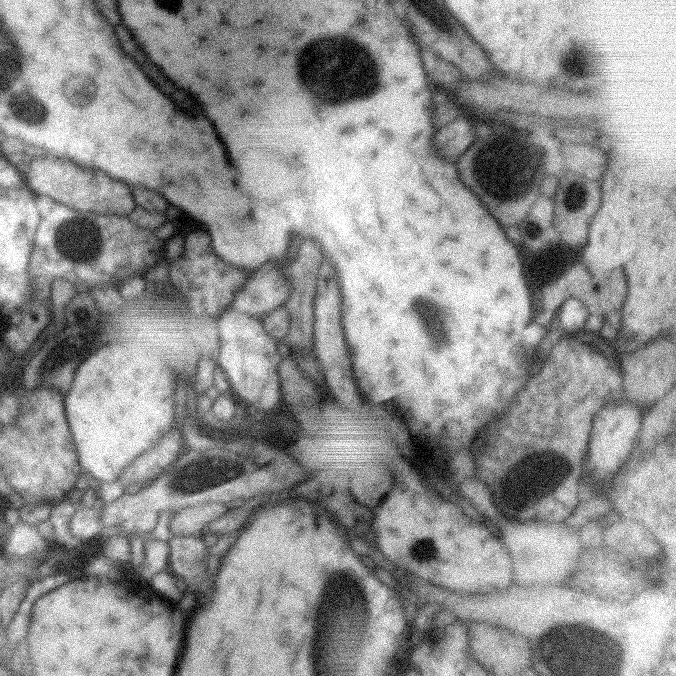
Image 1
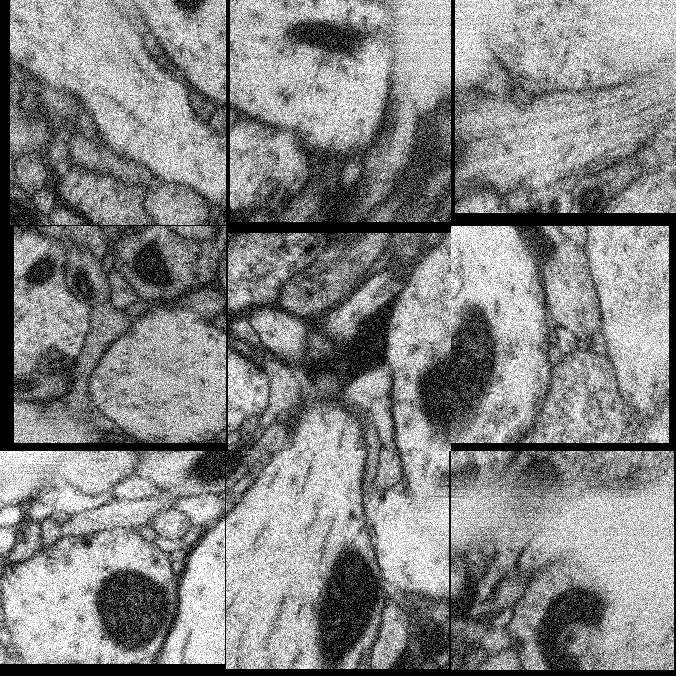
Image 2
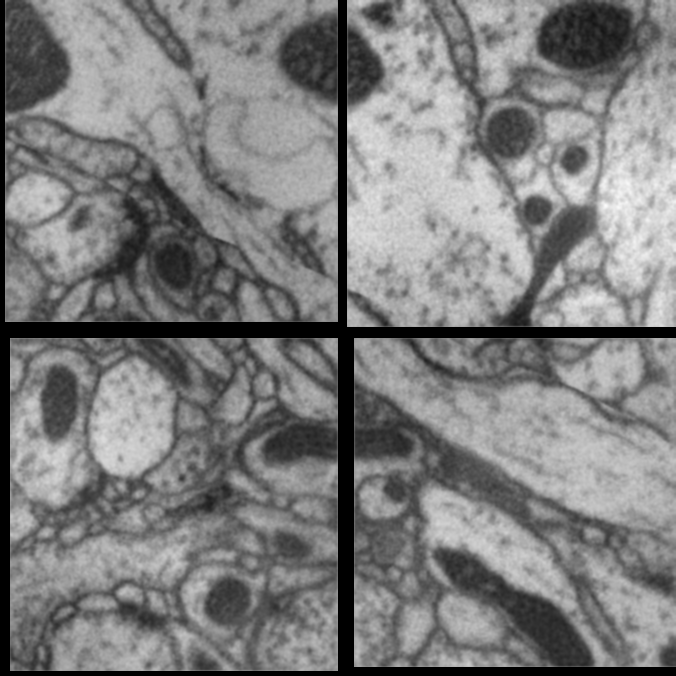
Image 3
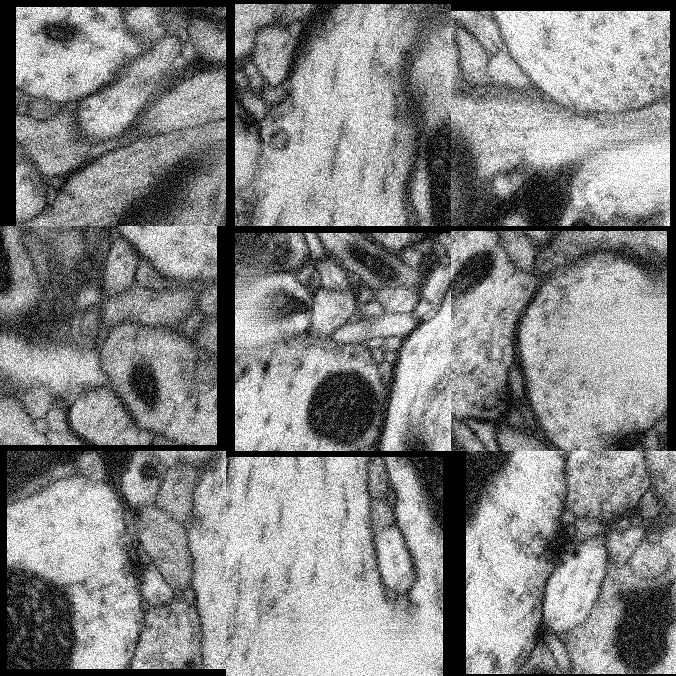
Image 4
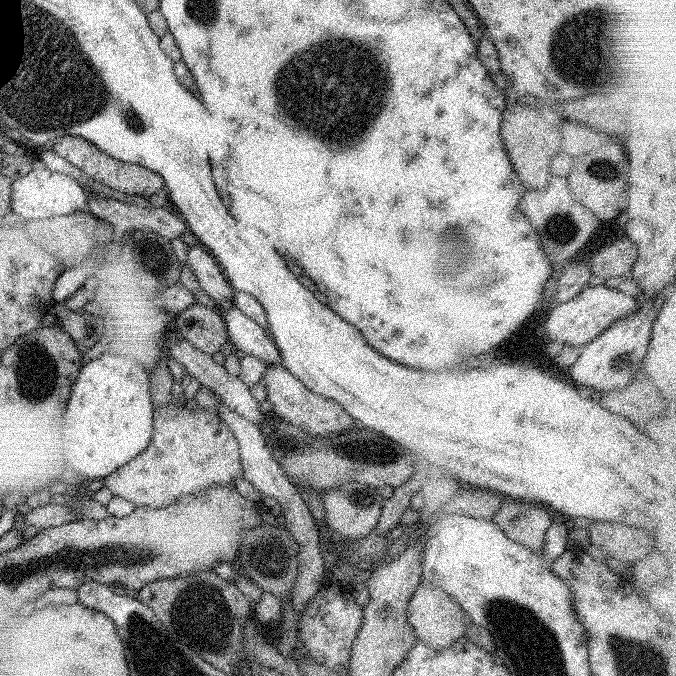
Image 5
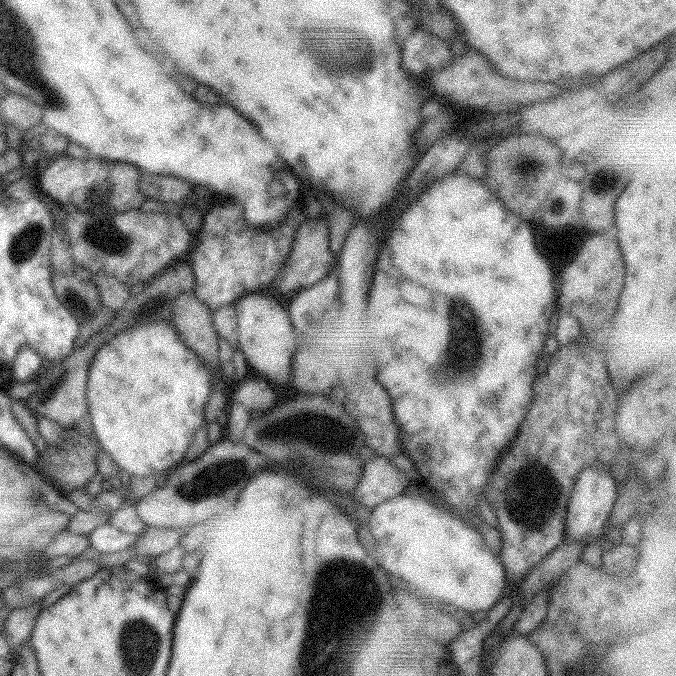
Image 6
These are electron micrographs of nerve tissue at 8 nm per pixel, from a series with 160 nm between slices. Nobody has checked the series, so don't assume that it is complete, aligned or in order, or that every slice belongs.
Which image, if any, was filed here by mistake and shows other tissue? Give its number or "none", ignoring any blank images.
none

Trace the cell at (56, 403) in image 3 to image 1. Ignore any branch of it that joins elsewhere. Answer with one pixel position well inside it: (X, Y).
(37, 454)

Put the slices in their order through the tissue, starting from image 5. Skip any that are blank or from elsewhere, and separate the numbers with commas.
5, 3, 1, 6, 2, 4

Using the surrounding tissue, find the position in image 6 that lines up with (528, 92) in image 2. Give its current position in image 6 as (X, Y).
(522, 94)

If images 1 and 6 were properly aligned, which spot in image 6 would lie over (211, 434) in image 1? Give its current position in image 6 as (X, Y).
(225, 433)

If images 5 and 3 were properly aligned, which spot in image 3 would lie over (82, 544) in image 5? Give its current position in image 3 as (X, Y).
(115, 548)

